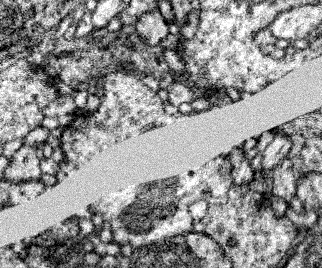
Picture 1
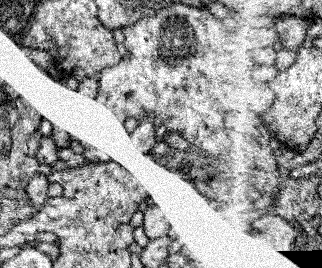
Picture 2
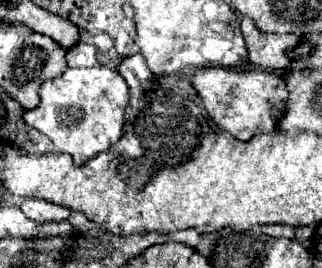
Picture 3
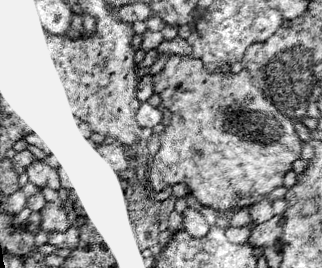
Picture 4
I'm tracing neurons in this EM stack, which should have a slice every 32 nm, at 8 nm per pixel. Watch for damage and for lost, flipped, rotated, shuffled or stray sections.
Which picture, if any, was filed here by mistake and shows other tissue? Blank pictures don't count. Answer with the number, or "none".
3

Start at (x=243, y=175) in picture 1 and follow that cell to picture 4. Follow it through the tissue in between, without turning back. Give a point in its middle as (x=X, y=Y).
(x=179, y=45)

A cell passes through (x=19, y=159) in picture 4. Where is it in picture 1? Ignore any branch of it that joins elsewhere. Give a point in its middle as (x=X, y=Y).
(x=182, y=7)

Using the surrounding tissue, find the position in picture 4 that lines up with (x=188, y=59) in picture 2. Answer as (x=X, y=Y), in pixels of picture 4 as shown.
(x=236, y=141)

